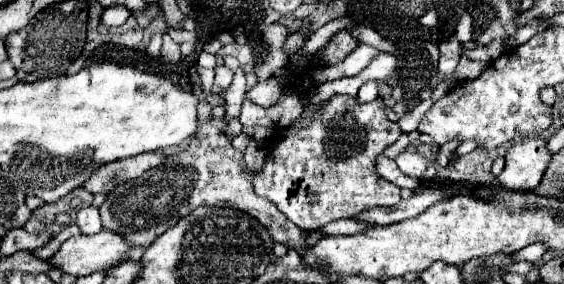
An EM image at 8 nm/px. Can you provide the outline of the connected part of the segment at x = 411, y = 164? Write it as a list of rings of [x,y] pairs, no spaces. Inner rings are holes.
[[[406,150],[406,152],[402,152],[400,156],[396,156],[396,160],[394,160],[396,164],[398,164],[398,168],[404,172],[404,174],[408,174],[408,176],[416,176],[416,178],[420,178],[422,174],[424,174],[424,170],[428,168],[428,160],[420,154],[420,152],[416,152],[416,150]]]

